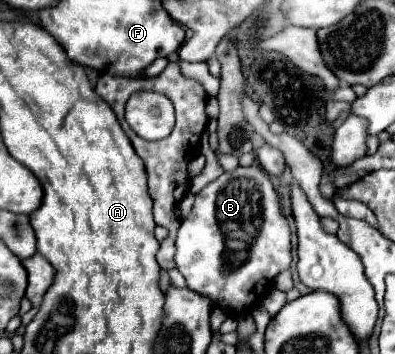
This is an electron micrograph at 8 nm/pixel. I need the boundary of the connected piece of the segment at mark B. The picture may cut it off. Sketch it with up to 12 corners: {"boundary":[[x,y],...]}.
{"boundary":[[259,166],[207,184],[175,262],[193,292],[251,312],[291,266]]}

